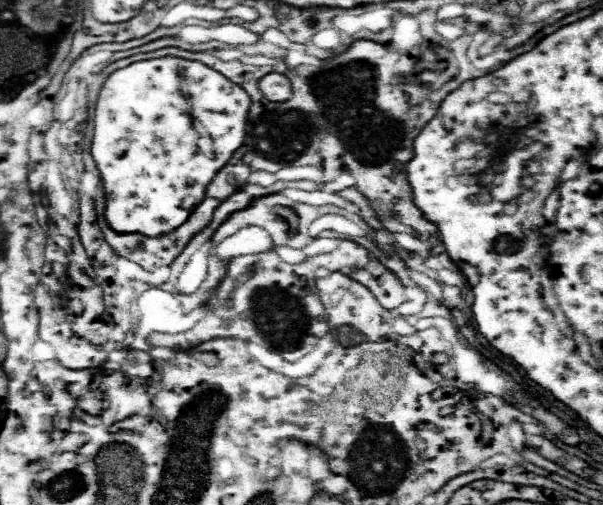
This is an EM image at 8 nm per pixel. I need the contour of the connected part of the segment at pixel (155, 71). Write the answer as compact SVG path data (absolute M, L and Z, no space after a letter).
M164 56L134 62L112 72L96 102L92 140L92 158L104 182L104 216L110 228L118 234L138 232L154 238L182 226L204 200L206 188L218 170L244 144L248 108L250 96L238 84L202 62Z

